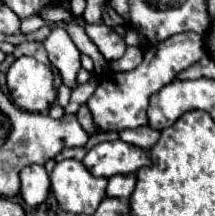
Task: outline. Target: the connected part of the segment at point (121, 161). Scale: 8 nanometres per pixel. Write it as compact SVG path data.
M104 141L92 147L82 159L86 169L96 177L114 177L118 173L136 173L140 167L152 165L146 149L124 141Z

